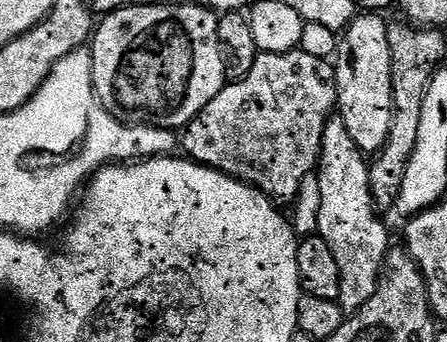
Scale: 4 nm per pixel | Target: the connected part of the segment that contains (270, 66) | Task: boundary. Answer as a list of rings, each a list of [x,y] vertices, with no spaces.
[[[302,50],[294,52],[260,52],[253,70],[245,78],[224,84],[223,89],[193,118],[181,136],[181,148],[196,164],[204,164],[244,180],[259,188],[272,201],[294,201],[301,182],[318,169],[321,142],[327,121],[339,102],[335,69],[330,59],[322,60]]]

